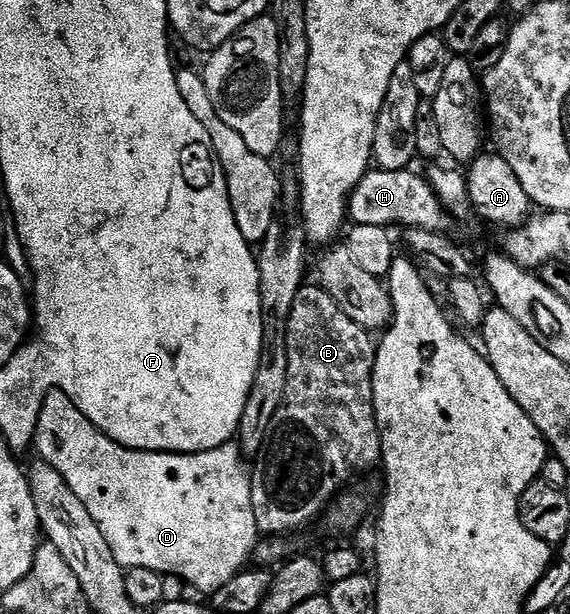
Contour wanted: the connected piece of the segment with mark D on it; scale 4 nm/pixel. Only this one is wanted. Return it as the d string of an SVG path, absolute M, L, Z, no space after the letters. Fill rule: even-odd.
M51 391L45 397L39 414L33 447L34 450L39 450L38 458L42 462L48 463L53 469L57 469L57 473L65 479L69 489L73 489L73 493L77 495L81 505L85 505L85 509L89 511L89 517L93 517L97 529L101 529L105 541L109 541L109 549L113 549L113 557L125 569L133 567L153 569L158 575L164 577L176 575L177 578L184 579L189 586L204 591L204 596L210 597L217 589L221 589L221 585L229 585L229 581L233 581L233 577L237 577L240 571L250 564L247 562L256 554L261 542L261 532L257 525L257 517L253 517L251 476L248 464L243 464L245 456L234 442L221 445L217 449L202 451L196 455L171 455L168 451L134 451L123 447L120 443L114 443L108 435L98 431L93 425L93 421L89 421L89 417L85 417L85 413L81 413L81 409L77 409L75 402L65 392Z

